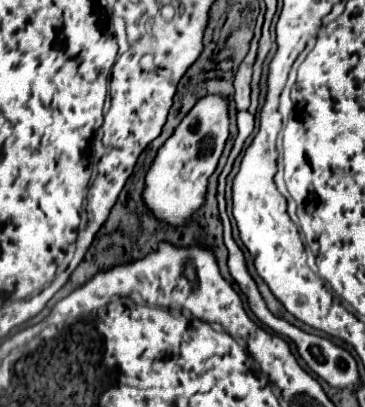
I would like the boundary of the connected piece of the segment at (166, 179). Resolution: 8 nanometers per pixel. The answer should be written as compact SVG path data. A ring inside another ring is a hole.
M204 96L196 102L196 106L178 124L174 134L158 150L158 156L146 174L144 190L144 202L158 220L164 220L172 226L184 226L194 210L204 204L206 184L224 150L228 126L228 102L224 100L224 96Z

